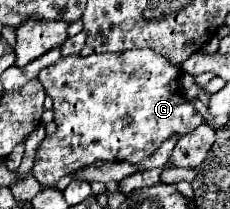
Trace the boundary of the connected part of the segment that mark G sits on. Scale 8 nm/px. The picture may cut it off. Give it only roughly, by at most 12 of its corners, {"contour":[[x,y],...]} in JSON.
{"contour":[[150,49],[66,55],[38,75],[58,131],[46,187],[152,157],[204,123]]}

